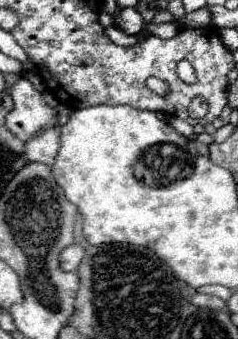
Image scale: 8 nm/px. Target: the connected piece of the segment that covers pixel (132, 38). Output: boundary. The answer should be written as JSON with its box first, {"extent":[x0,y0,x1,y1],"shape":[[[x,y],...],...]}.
{"extent":[104,27,142,45],"shape":[[[108,27],[104,33],[118,45],[136,45],[142,41],[140,35],[126,35],[120,27]]]}

